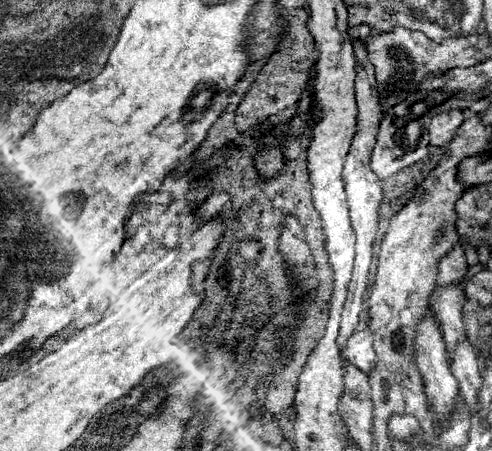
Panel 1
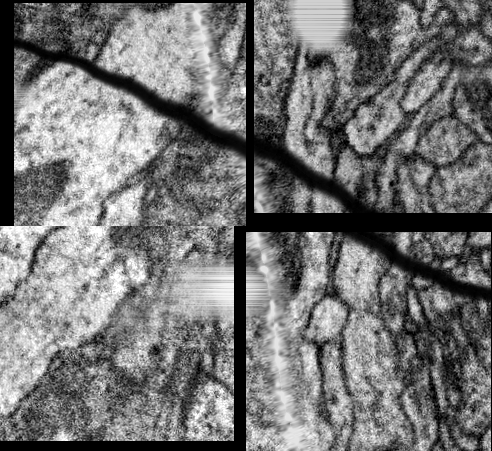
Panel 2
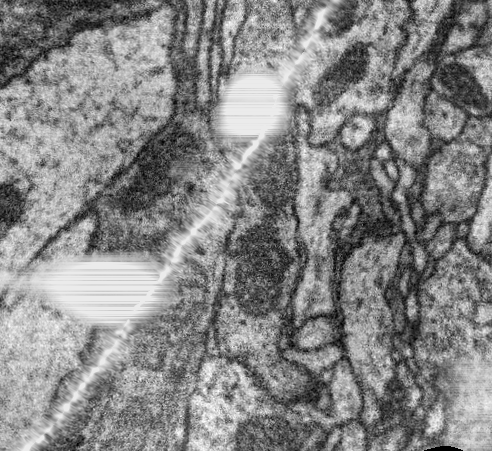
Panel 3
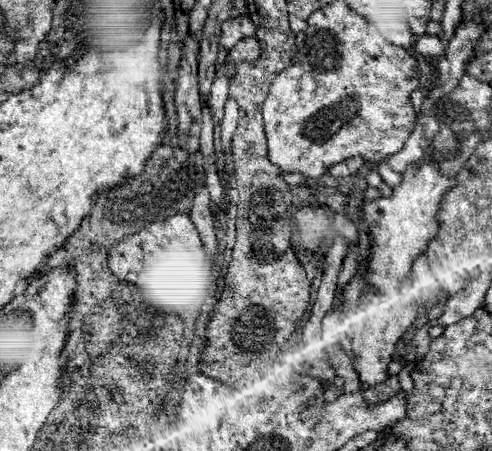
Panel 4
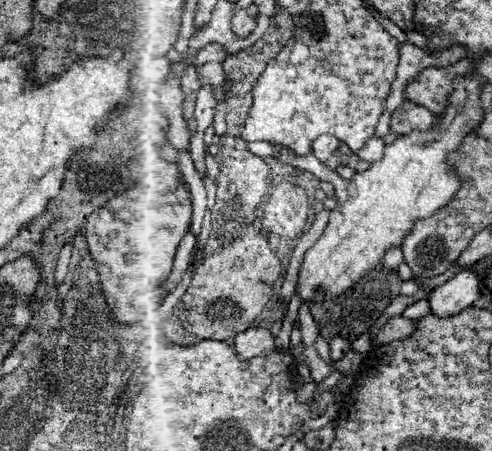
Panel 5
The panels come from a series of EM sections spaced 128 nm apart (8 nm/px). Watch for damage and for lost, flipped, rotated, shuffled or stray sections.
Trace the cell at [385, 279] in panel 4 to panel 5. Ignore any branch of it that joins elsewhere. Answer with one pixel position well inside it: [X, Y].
[379, 207]

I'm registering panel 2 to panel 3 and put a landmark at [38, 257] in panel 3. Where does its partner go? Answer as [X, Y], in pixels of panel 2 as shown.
[33, 246]

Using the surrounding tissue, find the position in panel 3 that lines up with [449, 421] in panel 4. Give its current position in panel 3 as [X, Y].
[448, 399]

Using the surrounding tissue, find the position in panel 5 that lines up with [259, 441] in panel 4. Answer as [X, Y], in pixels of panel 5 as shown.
[220, 418]

